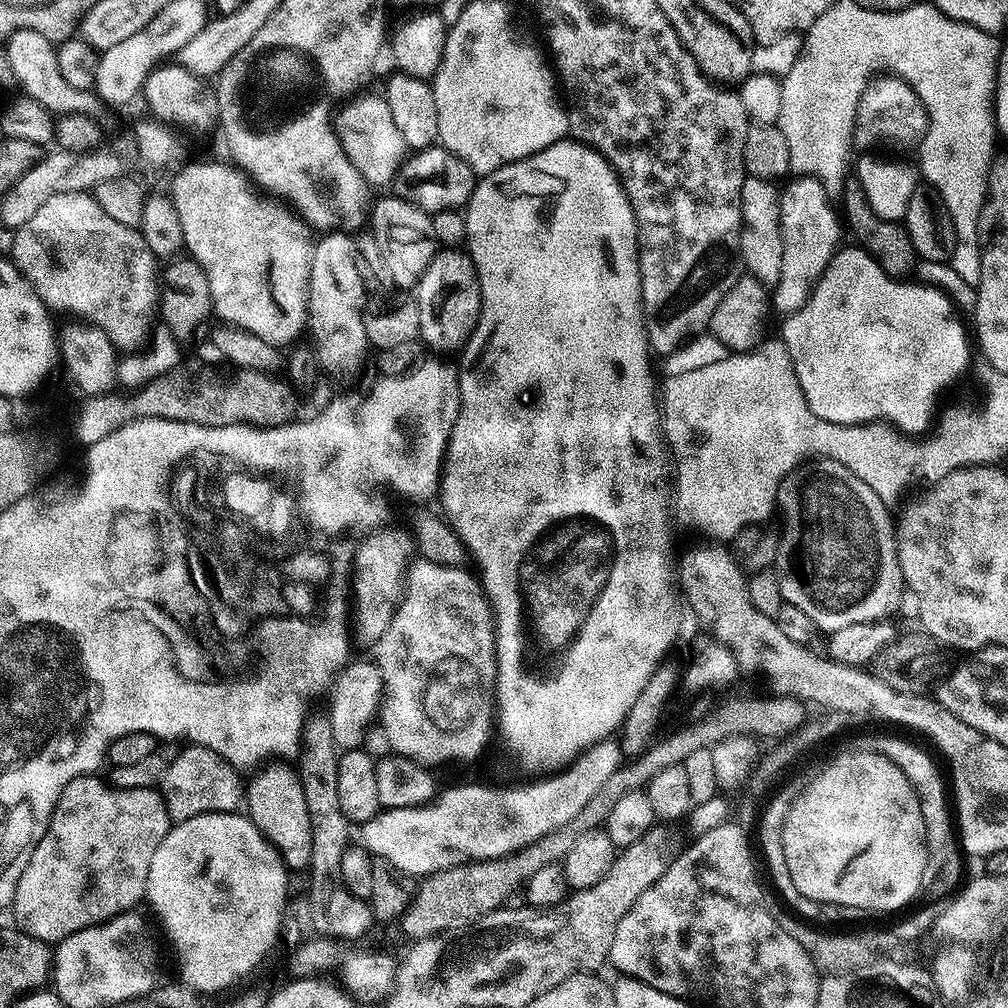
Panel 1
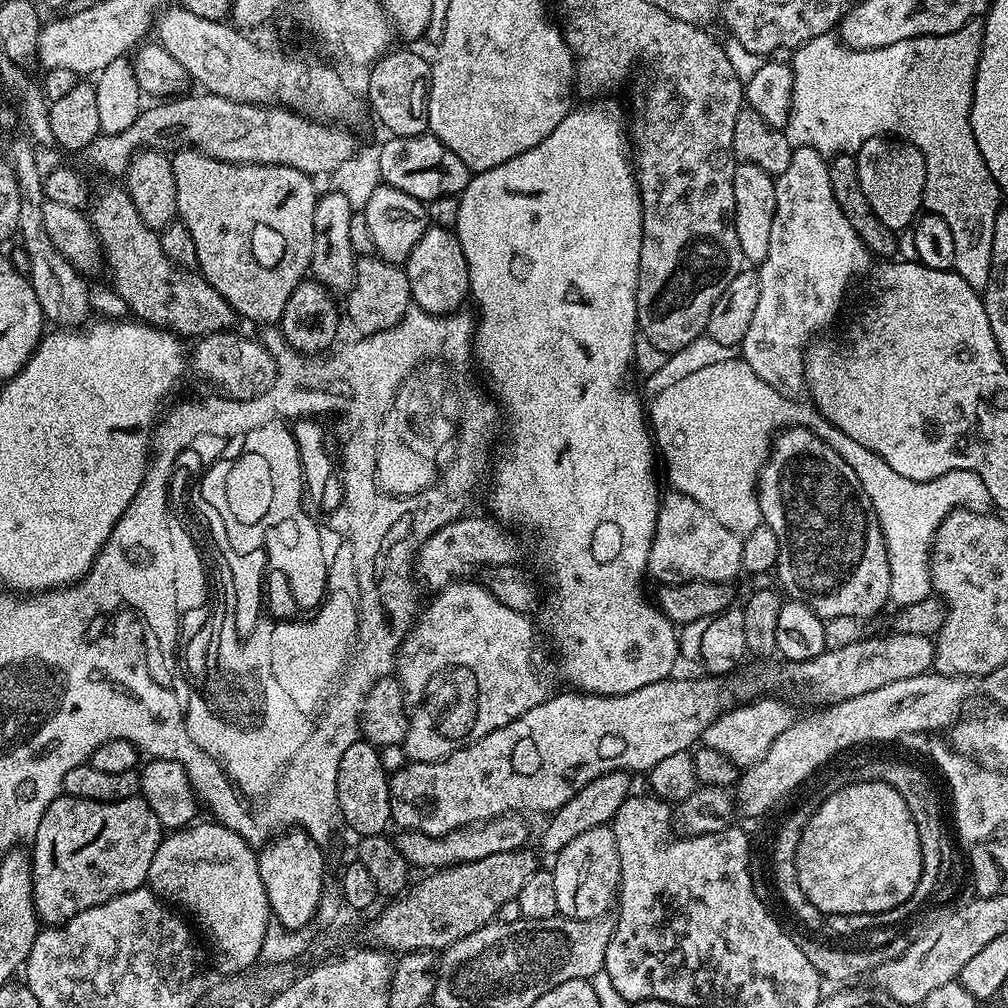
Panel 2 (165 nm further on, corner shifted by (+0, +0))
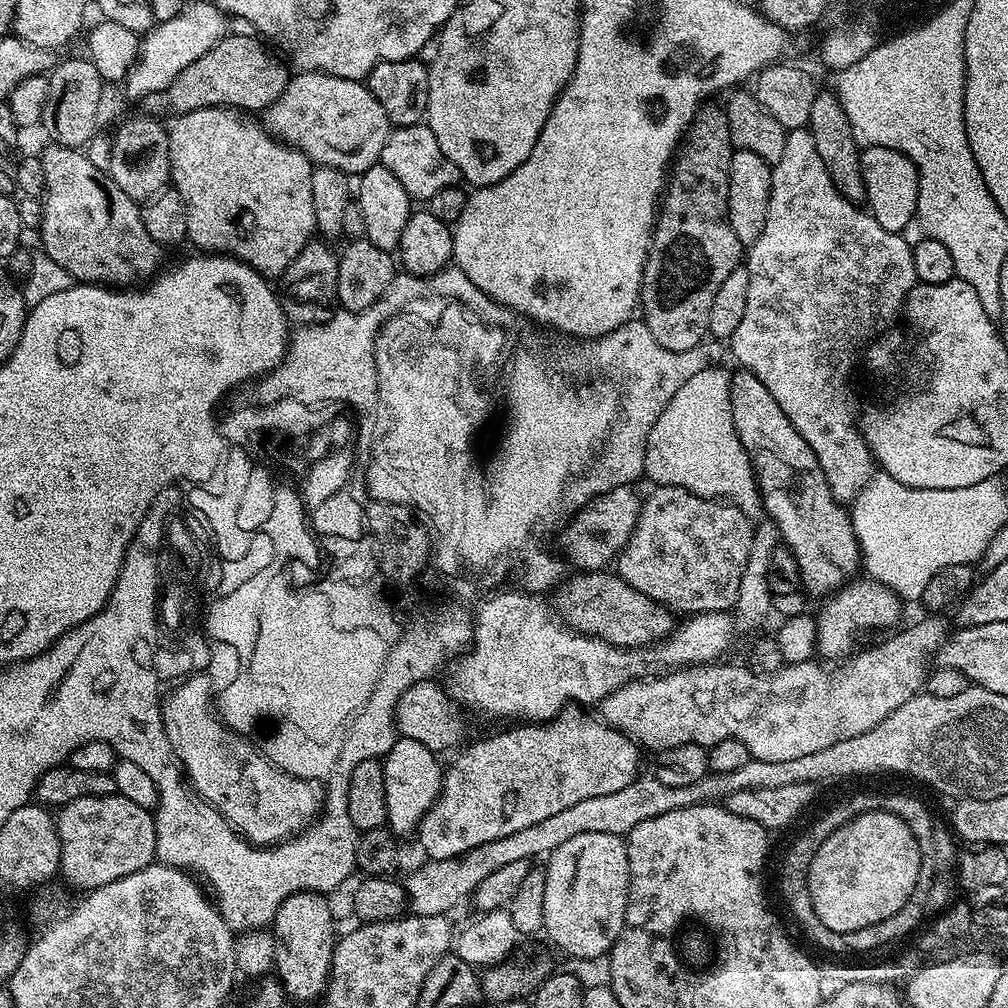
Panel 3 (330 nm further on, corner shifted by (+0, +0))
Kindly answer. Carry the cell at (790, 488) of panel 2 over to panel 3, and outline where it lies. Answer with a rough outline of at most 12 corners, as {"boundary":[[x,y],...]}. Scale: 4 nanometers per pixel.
{"boundary":[[731,373],[767,519],[819,598],[857,575],[849,509],[774,394]]}

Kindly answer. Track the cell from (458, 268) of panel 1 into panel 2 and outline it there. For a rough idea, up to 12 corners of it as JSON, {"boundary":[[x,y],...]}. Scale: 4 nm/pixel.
{"boundary":[[450,228],[410,250],[412,303],[430,315],[469,299],[468,263]]}

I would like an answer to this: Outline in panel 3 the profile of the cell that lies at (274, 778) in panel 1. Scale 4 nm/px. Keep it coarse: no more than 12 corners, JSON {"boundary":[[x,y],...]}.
{"boundary":[[295,893],[270,923],[289,1001],[319,1001],[338,931],[327,895]]}

